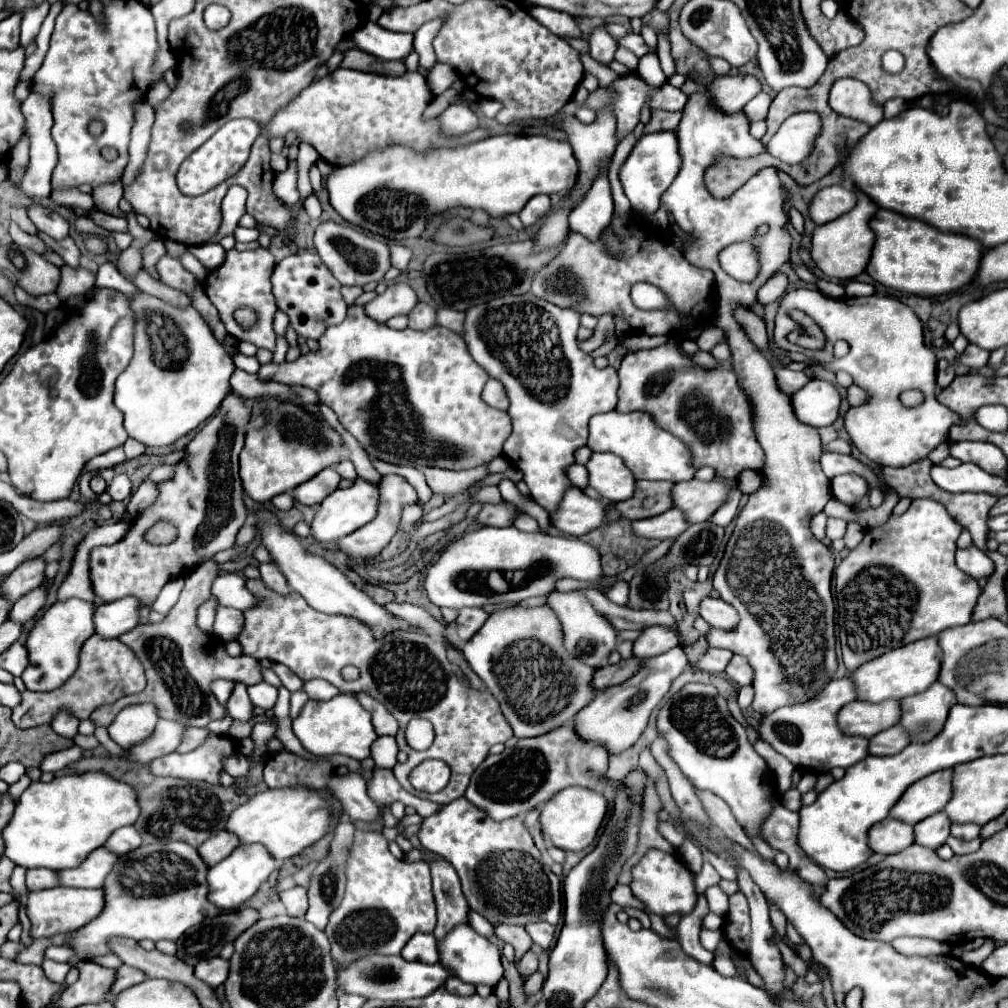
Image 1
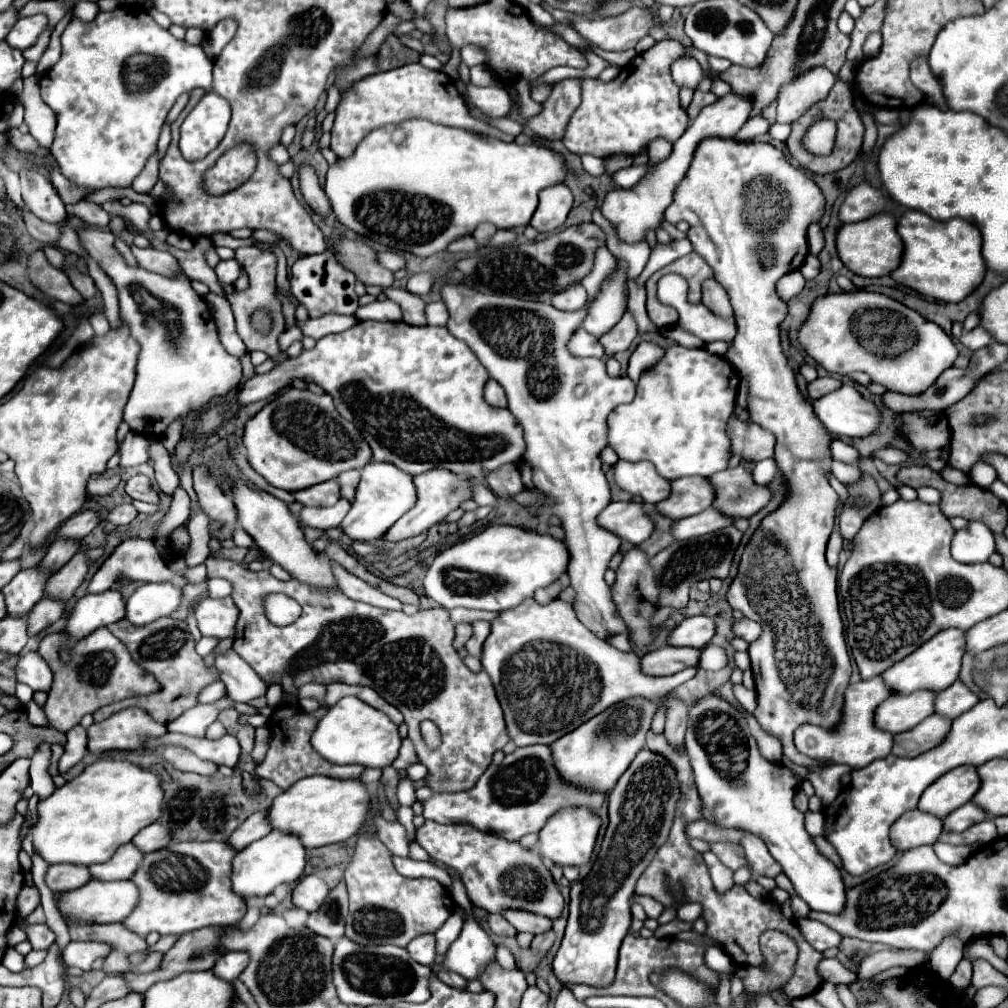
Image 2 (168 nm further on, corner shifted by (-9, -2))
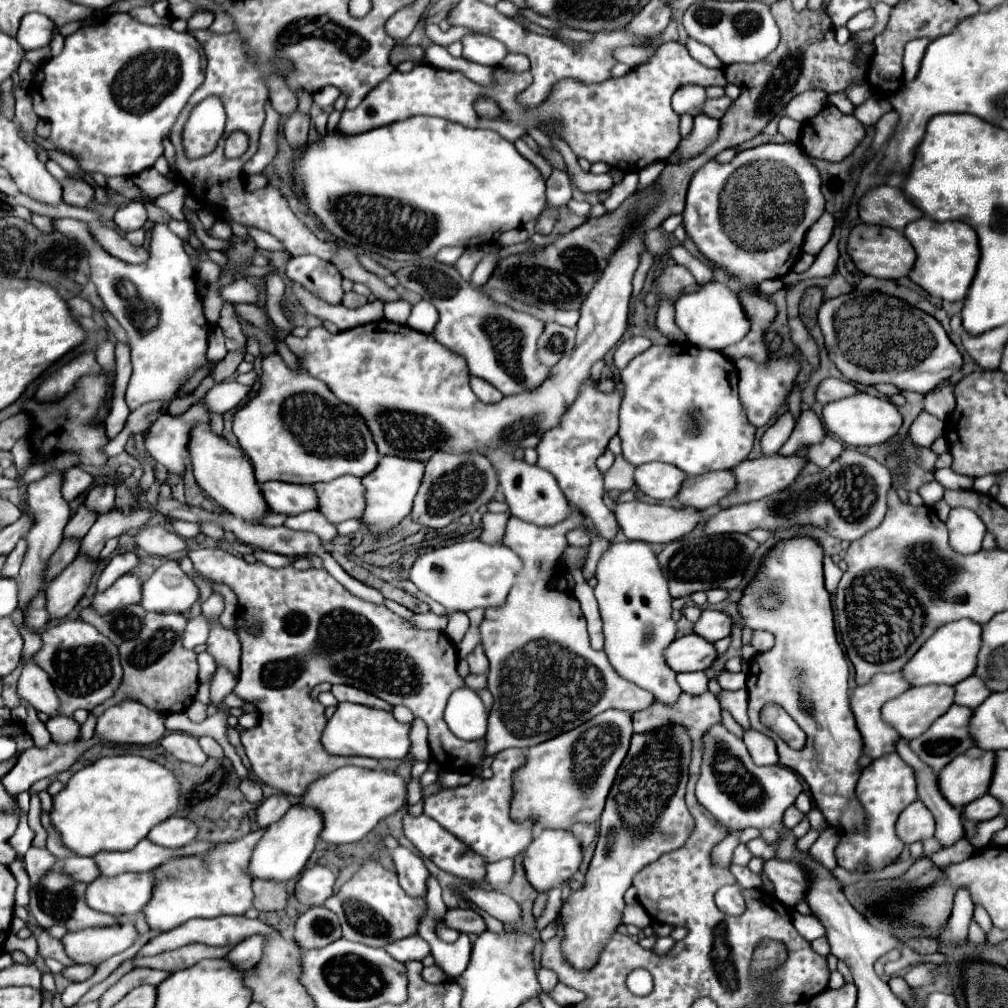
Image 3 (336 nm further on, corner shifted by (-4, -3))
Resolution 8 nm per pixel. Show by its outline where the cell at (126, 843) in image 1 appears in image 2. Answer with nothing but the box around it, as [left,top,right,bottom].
[133,823,173,853]

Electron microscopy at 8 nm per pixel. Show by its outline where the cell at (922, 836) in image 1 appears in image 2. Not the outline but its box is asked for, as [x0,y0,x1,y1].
[943,803,987,831]

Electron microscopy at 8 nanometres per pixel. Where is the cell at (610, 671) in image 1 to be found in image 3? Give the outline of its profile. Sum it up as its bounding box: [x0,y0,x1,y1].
[664,634,716,672]

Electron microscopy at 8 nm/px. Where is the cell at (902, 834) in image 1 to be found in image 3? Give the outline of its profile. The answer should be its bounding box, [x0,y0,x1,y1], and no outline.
[896,800,934,844]

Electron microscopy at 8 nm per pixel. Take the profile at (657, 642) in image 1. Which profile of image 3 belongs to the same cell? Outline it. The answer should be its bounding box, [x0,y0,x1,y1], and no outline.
[694,610,732,642]

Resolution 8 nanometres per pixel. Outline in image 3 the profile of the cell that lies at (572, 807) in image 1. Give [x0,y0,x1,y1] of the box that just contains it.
[524,828,584,892]

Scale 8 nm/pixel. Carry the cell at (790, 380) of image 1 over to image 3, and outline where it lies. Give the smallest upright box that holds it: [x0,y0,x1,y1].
[816,378,858,404]

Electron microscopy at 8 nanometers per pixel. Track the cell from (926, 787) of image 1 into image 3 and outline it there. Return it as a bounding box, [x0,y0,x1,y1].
[940,748,994,808]

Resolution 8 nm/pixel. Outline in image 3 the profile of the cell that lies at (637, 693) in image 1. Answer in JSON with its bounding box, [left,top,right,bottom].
[512,710,632,830]

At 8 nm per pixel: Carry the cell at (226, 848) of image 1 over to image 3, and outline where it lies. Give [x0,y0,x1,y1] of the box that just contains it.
[256,796,292,828]

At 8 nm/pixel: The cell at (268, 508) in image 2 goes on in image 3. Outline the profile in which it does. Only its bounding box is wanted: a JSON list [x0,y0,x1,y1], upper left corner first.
[188,424,270,524]

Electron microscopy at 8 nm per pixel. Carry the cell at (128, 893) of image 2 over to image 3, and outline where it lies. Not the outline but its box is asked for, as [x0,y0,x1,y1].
[86,874,152,916]

